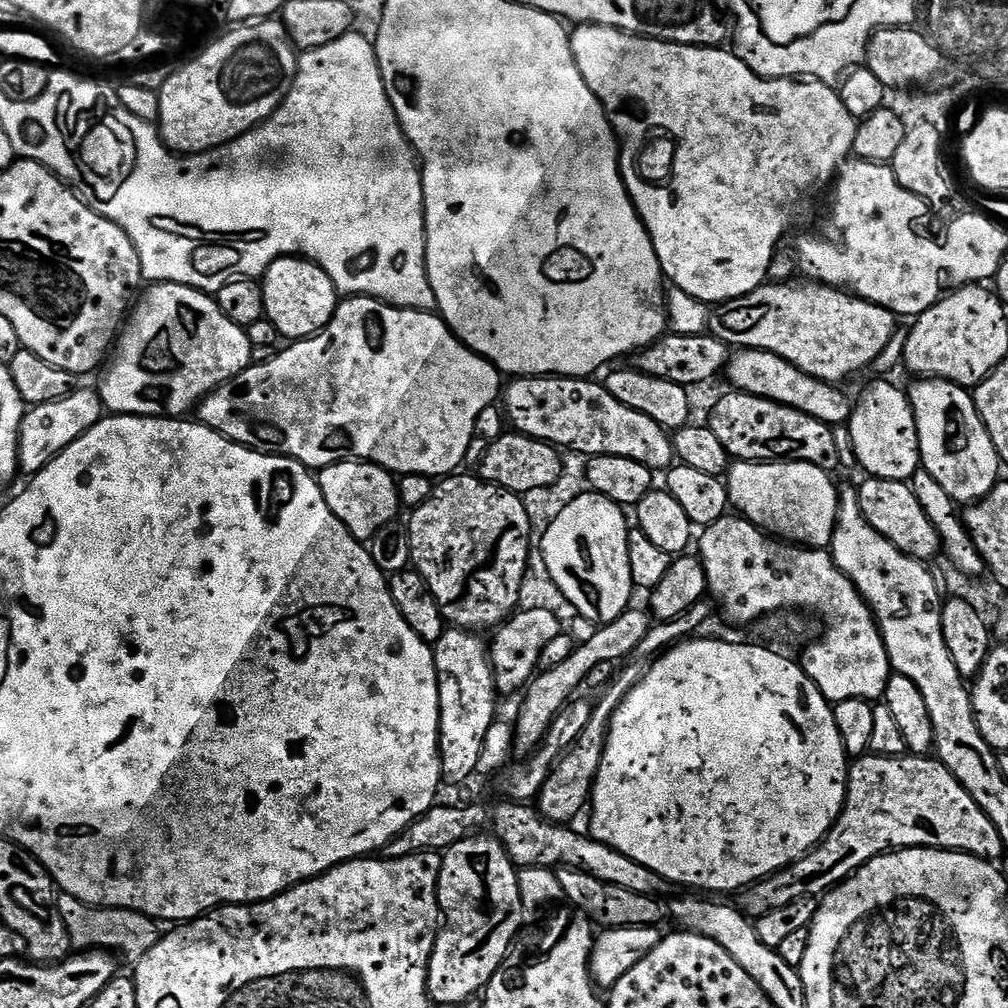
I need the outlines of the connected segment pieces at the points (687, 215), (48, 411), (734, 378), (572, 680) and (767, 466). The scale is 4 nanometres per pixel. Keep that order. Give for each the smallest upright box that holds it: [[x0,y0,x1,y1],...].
[[571,24,857,306],[20,387,106,478],[726,348,853,426],[514,606,650,754],[726,460,840,549]]

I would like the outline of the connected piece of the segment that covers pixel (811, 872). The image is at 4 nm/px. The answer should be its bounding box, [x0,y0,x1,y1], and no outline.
[734,754,1006,918]

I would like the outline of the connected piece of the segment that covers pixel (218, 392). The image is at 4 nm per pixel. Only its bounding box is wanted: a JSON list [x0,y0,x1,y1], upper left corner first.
[198,296,502,478]

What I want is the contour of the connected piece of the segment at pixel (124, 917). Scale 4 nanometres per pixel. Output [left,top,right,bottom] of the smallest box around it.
[56,895,162,958]

